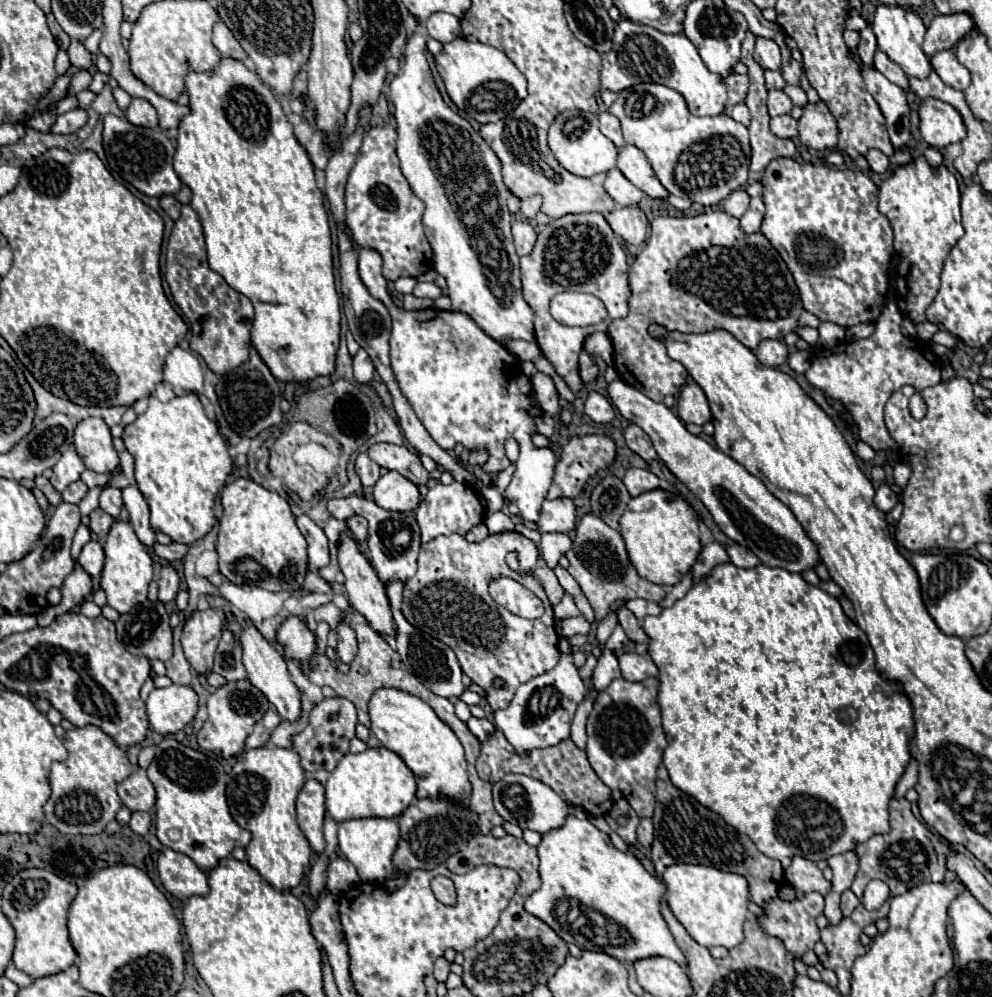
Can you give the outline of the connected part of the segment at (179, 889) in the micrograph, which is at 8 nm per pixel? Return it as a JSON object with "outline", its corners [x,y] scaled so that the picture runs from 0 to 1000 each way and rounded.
{"outline":[[[166,851],[158,861],[158,871],[166,893],[180,903],[211,897],[209,877],[203,875],[191,859]]]}

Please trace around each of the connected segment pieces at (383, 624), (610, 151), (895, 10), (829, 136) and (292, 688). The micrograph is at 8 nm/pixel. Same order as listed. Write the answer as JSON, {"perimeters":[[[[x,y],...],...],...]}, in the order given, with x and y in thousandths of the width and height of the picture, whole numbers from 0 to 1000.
{"perimeters":[[[[352,534],[344,540],[344,548],[342,548],[342,568],[344,568],[344,574],[348,576],[348,592],[352,596],[354,608],[368,618],[368,622],[372,624],[372,628],[380,636],[398,638],[400,628],[398,628],[398,622],[394,618],[394,608],[392,608],[392,600],[390,600],[390,594],[388,594],[388,588],[382,582],[382,578],[378,576],[378,572],[372,566],[372,562],[364,556],[362,546],[352,538]]],[[[572,110],[559,118],[559,122],[553,128],[553,148],[570,171],[588,179],[620,169],[622,160],[622,148],[614,138],[606,134],[602,116],[586,110]]],[[[886,4],[882,18],[878,22],[880,32],[884,36],[884,46],[902,62],[910,68],[914,76],[924,76],[924,78],[934,78],[941,68],[936,58],[930,52],[930,36],[932,36],[932,24],[924,10],[920,8],[908,8],[908,6],[894,6]]],[[[830,100],[811,104],[809,116],[805,118],[805,138],[814,148],[822,150],[840,150],[844,146],[846,126]]],[[[231,624],[231,632],[235,632],[241,642],[243,642],[243,648],[245,648],[245,666],[247,666],[247,672],[251,676],[251,682],[255,688],[259,688],[269,700],[271,704],[277,708],[279,716],[289,722],[289,724],[299,724],[303,720],[303,694],[301,690],[297,688],[291,672],[289,672],[289,666],[285,662],[285,658],[255,630],[245,630],[237,624]]]]}

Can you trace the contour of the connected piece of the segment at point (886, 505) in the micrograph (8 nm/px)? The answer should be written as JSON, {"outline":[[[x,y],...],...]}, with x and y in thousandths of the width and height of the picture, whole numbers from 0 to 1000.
{"outline":[[[888,485],[882,495],[882,506],[888,514],[896,514],[904,506],[904,495],[898,491],[896,485]]]}

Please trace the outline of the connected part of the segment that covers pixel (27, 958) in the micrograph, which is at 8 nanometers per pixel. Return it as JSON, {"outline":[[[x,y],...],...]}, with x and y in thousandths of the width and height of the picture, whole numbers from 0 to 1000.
{"outline":[[[31,871],[21,873],[13,883],[3,891],[3,917],[15,931],[15,955],[13,967],[29,977],[31,981],[43,981],[59,977],[76,967],[78,957],[70,943],[68,933],[68,915],[78,897],[78,889],[59,881],[53,875]]]}

